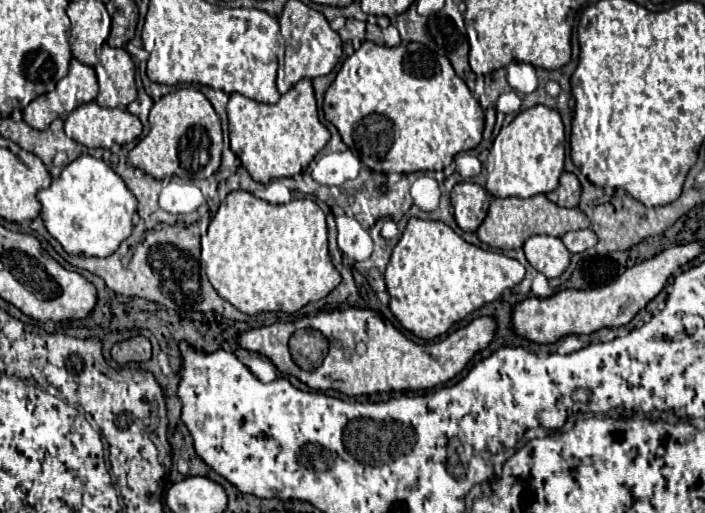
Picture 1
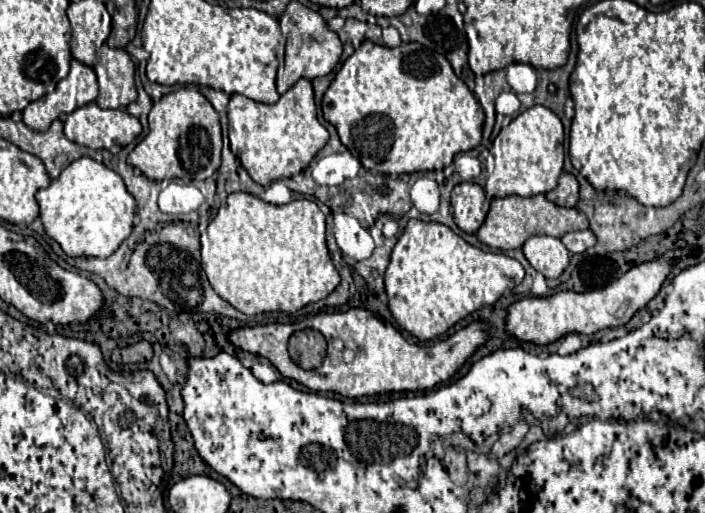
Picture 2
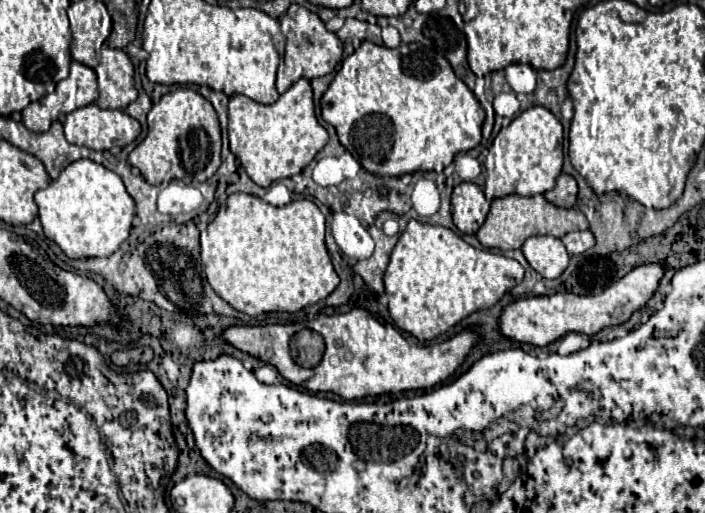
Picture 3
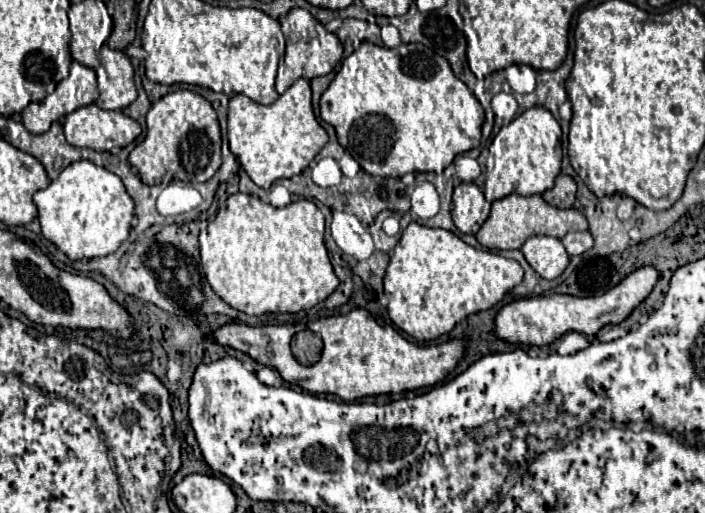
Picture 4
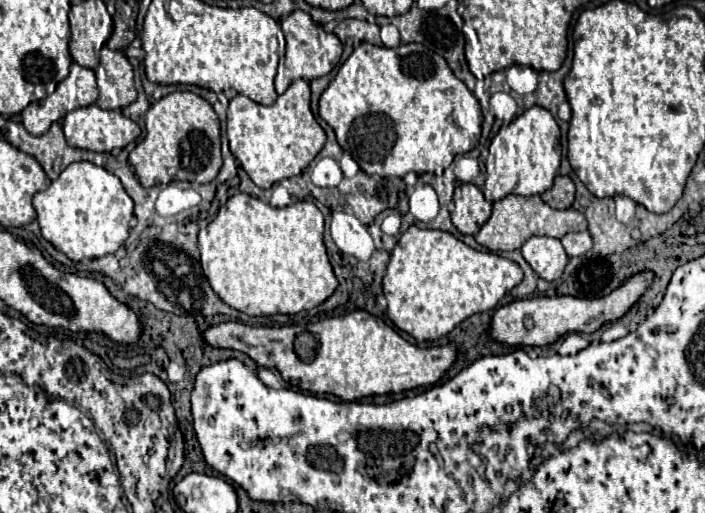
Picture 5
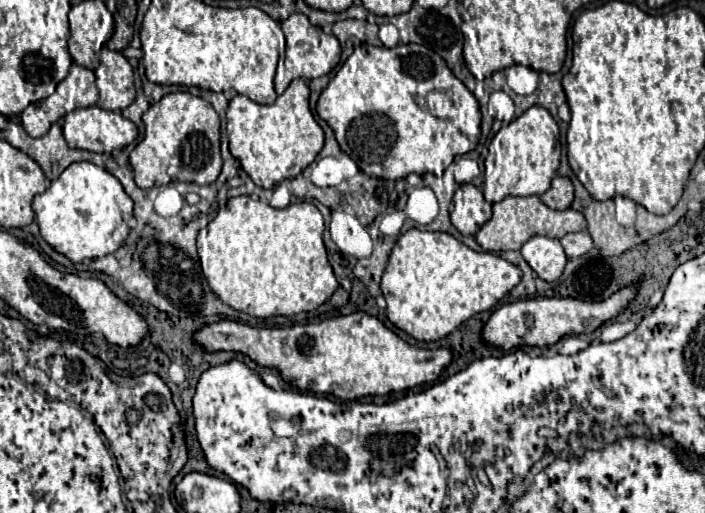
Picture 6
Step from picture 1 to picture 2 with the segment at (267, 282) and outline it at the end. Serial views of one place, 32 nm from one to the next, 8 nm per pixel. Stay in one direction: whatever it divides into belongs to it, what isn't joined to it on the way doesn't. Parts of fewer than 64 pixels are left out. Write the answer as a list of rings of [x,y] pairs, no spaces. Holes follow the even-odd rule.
[[[234,192],[230,194],[223,205],[221,205],[216,213],[216,218],[208,224],[205,232],[200,236],[201,244],[201,266],[206,276],[208,276],[208,282],[212,284],[214,292],[224,298],[226,302],[230,302],[236,310],[248,314],[248,316],[256,316],[256,314],[262,314],[262,312],[296,312],[300,308],[304,308],[306,304],[312,304],[312,302],[318,302],[322,298],[326,298],[338,284],[340,284],[340,276],[330,260],[330,254],[328,254],[328,248],[326,248],[326,216],[320,212],[320,208],[316,206],[316,202],[312,200],[292,200],[290,204],[284,204],[284,206],[274,206],[274,204],[268,204],[264,200],[260,200],[258,196],[252,196],[252,194],[246,194],[246,192]]]

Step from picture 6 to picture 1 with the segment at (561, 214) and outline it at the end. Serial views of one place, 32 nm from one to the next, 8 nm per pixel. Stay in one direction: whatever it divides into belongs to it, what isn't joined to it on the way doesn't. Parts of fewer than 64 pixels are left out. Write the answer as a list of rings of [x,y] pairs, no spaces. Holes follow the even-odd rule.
[[[536,194],[532,198],[492,198],[490,210],[482,226],[476,230],[480,242],[500,248],[500,250],[514,250],[522,248],[522,244],[534,236],[534,234],[546,234],[546,236],[558,236],[562,238],[570,230],[582,230],[588,228],[590,220],[586,214],[578,208],[560,208],[554,202],[550,202],[544,194]]]

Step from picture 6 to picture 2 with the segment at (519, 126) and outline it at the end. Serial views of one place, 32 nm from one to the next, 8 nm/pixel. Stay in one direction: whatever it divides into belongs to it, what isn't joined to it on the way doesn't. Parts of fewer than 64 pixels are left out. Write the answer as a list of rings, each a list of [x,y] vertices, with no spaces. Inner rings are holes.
[[[532,106],[518,114],[508,126],[496,136],[490,156],[494,168],[486,178],[486,196],[504,198],[504,196],[536,196],[546,194],[556,188],[558,176],[564,164],[564,128],[560,118],[546,106]]]

